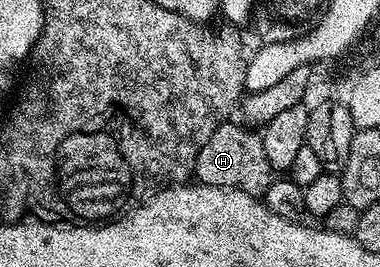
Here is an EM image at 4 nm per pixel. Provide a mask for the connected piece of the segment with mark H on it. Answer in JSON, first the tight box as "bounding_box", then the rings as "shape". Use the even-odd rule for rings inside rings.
{"bounding_box":[194,122,272,198],"shape":[[[241,122],[218,125],[212,138],[208,138],[204,146],[200,146],[200,154],[194,163],[194,176],[199,184],[240,190],[255,198],[265,197],[272,179],[272,169],[268,162],[268,154],[264,154],[261,135]]]}

